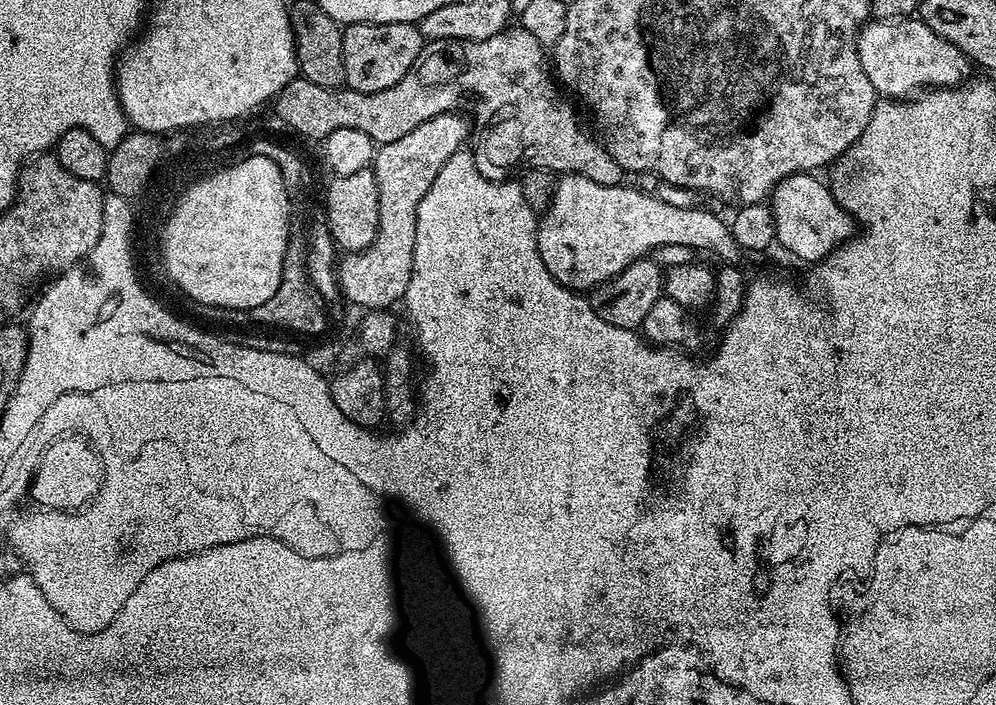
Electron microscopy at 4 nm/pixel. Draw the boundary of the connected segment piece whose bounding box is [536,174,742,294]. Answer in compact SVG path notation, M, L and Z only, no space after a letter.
M571 174L557 179L554 198L539 217L536 241L546 270L562 286L587 293L626 270L635 260L647 257L658 246L671 244L690 246L701 253L720 252L728 266L741 263L742 249L722 217L704 208L683 208L648 192L624 187L598 186L590 178Z

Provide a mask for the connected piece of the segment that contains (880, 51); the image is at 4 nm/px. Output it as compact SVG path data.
M919 18L873 19L860 29L856 45L870 86L884 98L908 98L921 90L954 88L970 76L968 56L958 46L946 42L946 38L934 34L934 30Z

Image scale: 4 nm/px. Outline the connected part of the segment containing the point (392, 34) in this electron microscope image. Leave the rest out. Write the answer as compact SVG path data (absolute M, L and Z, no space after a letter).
M349 24L343 29L342 58L345 64L343 83L355 92L377 92L394 86L418 58L425 46L424 35L416 24Z

